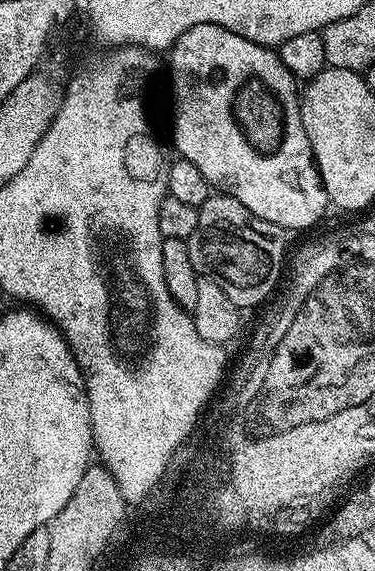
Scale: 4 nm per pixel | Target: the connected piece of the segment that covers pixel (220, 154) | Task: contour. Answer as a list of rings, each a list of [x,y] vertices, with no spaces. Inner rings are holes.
[[[196,24],[174,41],[168,57],[177,153],[196,164],[215,191],[240,200],[260,220],[268,220],[286,232],[316,225],[328,210],[328,199],[304,132],[299,79],[288,72],[277,49],[236,36],[236,32],[228,32],[220,24]]]

